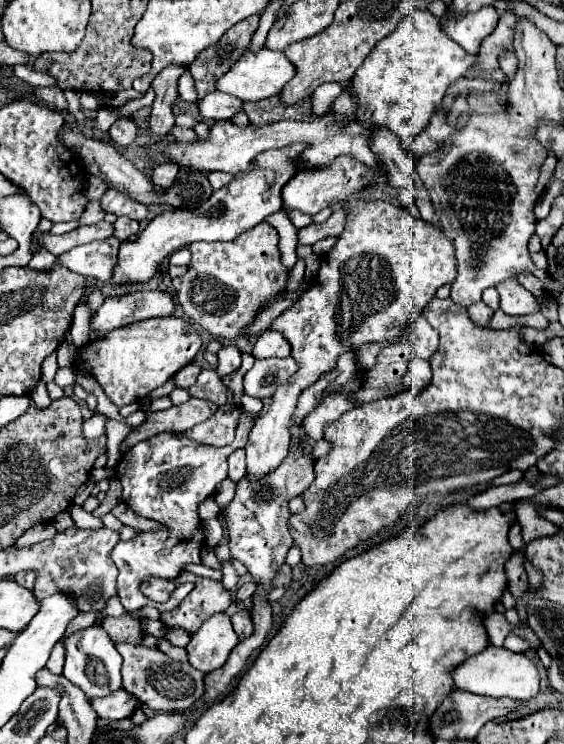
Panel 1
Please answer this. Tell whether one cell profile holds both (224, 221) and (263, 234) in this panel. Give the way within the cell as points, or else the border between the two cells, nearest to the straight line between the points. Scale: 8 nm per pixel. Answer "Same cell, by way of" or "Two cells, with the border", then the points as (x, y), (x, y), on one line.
Two cells, with the border (189, 248), (191, 244), (197, 242), (233, 241), (240, 233), (253, 229), (266, 220)

